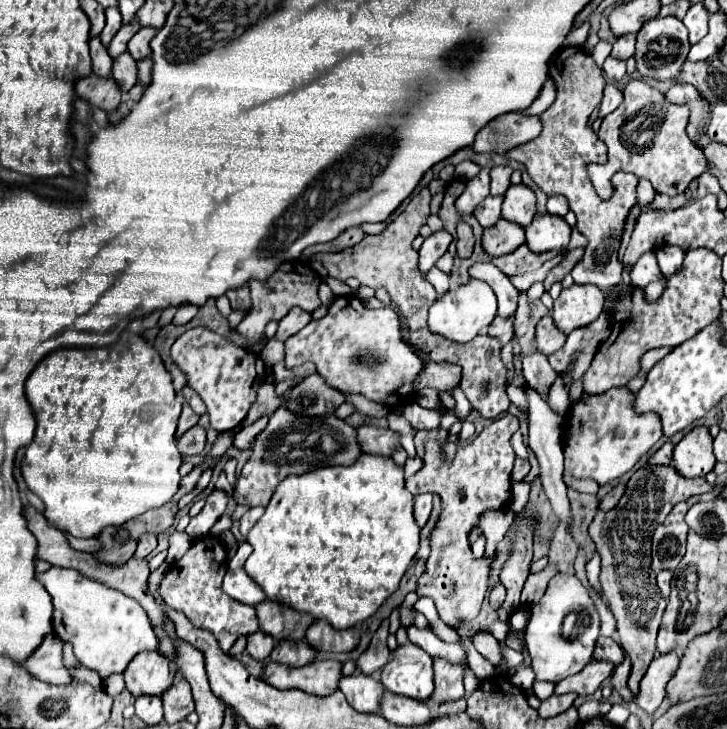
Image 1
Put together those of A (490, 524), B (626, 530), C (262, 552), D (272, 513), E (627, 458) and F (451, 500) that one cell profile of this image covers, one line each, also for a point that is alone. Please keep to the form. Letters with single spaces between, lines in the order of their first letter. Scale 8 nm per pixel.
A
B
C D
E
F

